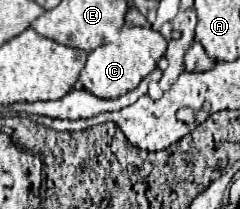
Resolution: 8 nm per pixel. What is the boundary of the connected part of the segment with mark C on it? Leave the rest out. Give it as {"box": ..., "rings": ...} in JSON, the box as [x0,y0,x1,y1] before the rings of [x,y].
{"box":[80,26,166,100],"rings":[[[124,26],[120,30],[120,36],[116,42],[104,44],[88,54],[86,66],[80,72],[80,82],[82,82],[84,90],[92,92],[98,98],[104,98],[104,100],[120,98],[126,92],[134,90],[140,84],[140,80],[156,68],[156,64],[164,56],[164,52],[166,52],[166,40],[160,32],[152,30],[150,26],[144,26],[144,28]]]}

